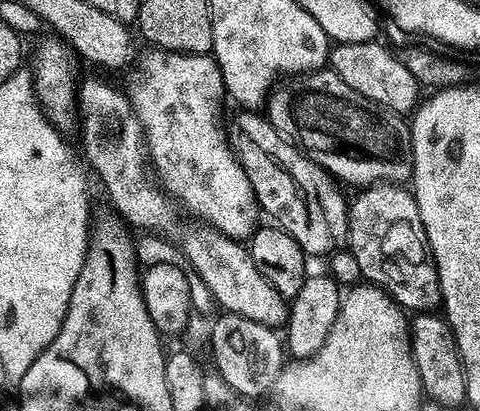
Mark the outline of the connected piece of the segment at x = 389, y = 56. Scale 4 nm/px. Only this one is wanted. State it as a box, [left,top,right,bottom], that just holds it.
[329,40,420,114]

